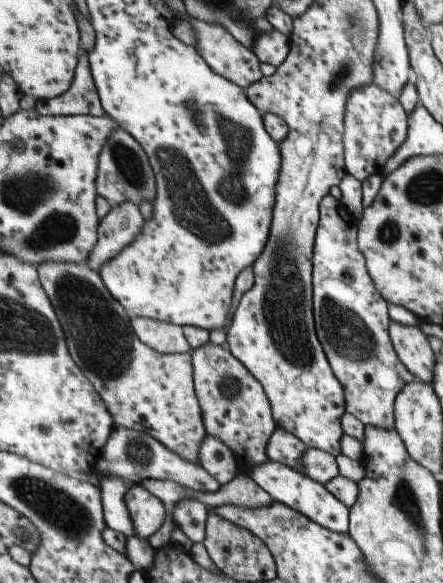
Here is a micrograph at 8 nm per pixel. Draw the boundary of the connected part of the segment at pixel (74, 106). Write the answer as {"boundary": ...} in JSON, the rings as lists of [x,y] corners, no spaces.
{"boundary":[[[87,53],[81,54],[74,83],[69,91],[50,100],[39,101],[36,110],[44,116],[108,115],[99,97],[98,87],[91,73],[91,59]]]}

